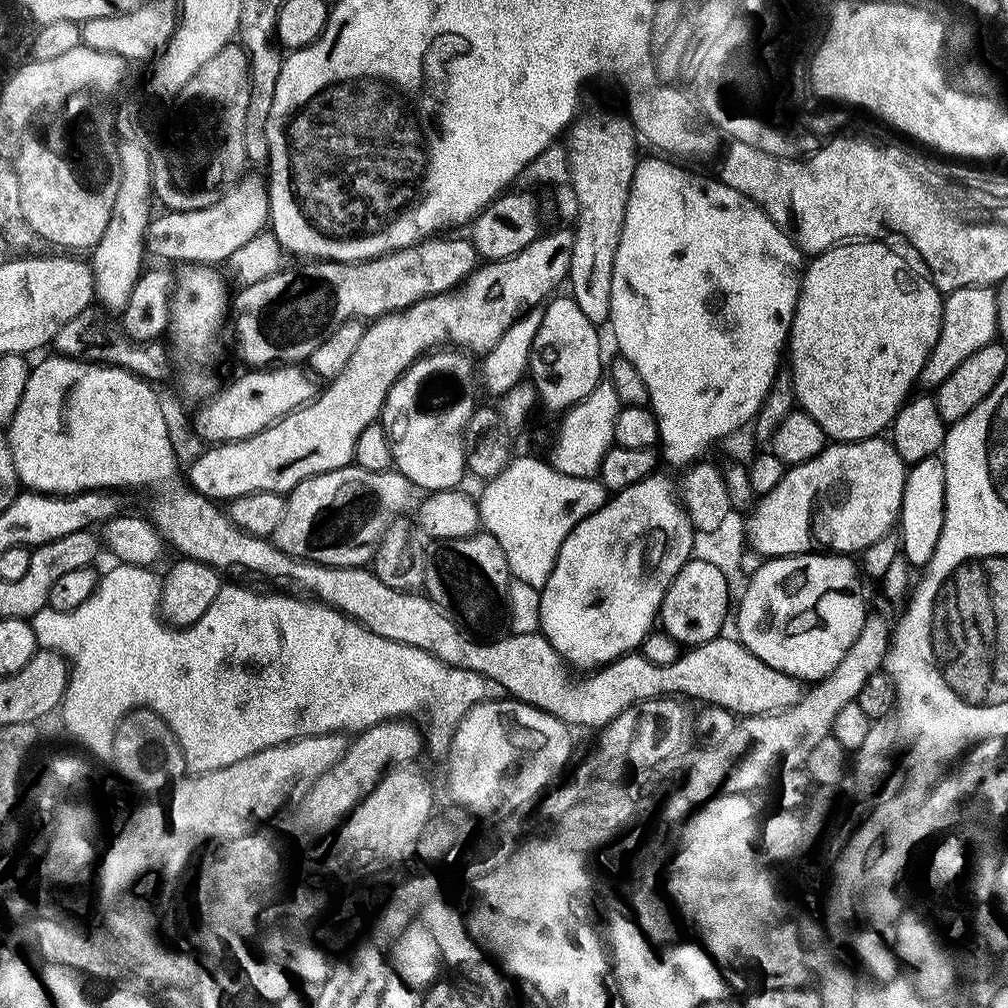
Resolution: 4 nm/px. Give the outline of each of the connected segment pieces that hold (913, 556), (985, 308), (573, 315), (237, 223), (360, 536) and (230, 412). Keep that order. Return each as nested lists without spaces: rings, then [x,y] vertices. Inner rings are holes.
[[[939,455],[922,458],[922,462],[911,465],[904,478],[904,493],[898,521],[898,535],[903,556],[909,565],[923,566],[934,554],[938,538],[942,534],[942,522],[946,510],[946,470]]]
[[[966,286],[962,290],[954,290],[944,296],[944,309],[942,310],[942,326],[938,334],[938,342],[930,350],[928,360],[920,371],[919,387],[924,390],[939,388],[974,350],[982,350],[982,346],[993,343],[997,339],[996,319],[998,306],[996,305],[996,288],[989,286]]]
[[[571,295],[559,296],[549,299],[539,313],[540,325],[536,324],[534,328],[527,366],[539,403],[553,408],[556,414],[563,413],[586,398],[586,394],[590,394],[590,390],[594,390],[596,383],[602,379],[597,325],[592,324],[586,314],[582,314],[578,302],[574,302]]]
[[[248,176],[236,181],[223,196],[210,206],[198,210],[164,210],[153,215],[144,233],[144,246],[149,257],[177,260],[177,265],[220,266],[228,262],[236,250],[265,231],[268,219],[268,185],[265,177]]]
[[[349,466],[323,472],[298,482],[287,493],[282,522],[274,537],[276,547],[299,560],[310,560],[313,564],[325,564],[331,568],[362,568],[376,555],[376,548],[384,539],[384,533],[401,519],[400,515],[412,504],[414,486],[400,472],[389,470],[375,472]]]
[[[294,364],[273,366],[271,368],[257,368],[244,370],[233,384],[228,384],[219,389],[215,394],[203,401],[204,409],[196,416],[196,428],[213,445],[227,444],[230,440],[245,440],[278,422],[286,414],[296,408],[303,408],[318,392],[317,381],[303,367]]]

